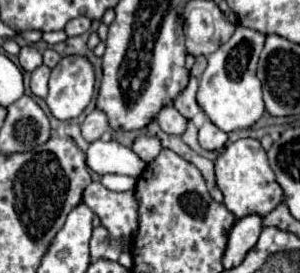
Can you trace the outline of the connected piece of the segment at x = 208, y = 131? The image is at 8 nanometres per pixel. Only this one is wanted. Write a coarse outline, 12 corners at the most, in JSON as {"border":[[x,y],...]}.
{"border":[[215,124],[199,128],[199,144],[205,150],[221,150],[227,134]]}

